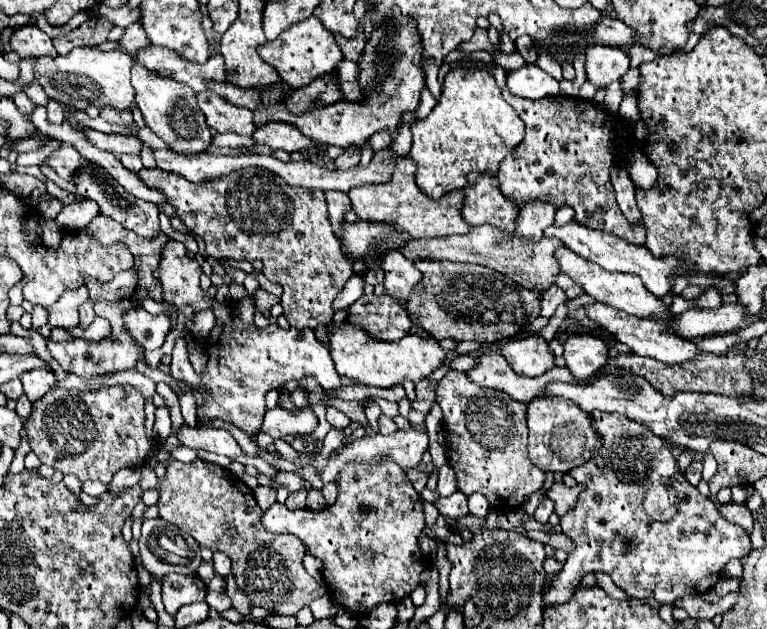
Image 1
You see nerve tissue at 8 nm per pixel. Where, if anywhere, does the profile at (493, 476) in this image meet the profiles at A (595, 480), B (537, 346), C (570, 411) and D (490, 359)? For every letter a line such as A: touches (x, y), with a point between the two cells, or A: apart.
A: apart
B: apart
C: touches (527, 442)
D: touches (493, 388)

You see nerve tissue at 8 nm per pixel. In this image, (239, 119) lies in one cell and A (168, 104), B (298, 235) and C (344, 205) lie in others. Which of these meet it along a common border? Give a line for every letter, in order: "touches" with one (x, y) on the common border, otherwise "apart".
A: touches (204, 118)
B: apart
C: apart

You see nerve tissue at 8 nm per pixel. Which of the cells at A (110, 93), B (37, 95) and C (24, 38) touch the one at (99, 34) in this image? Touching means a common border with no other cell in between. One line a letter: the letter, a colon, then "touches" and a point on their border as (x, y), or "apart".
A: touches (76, 47)
B: apart
C: touches (55, 48)

